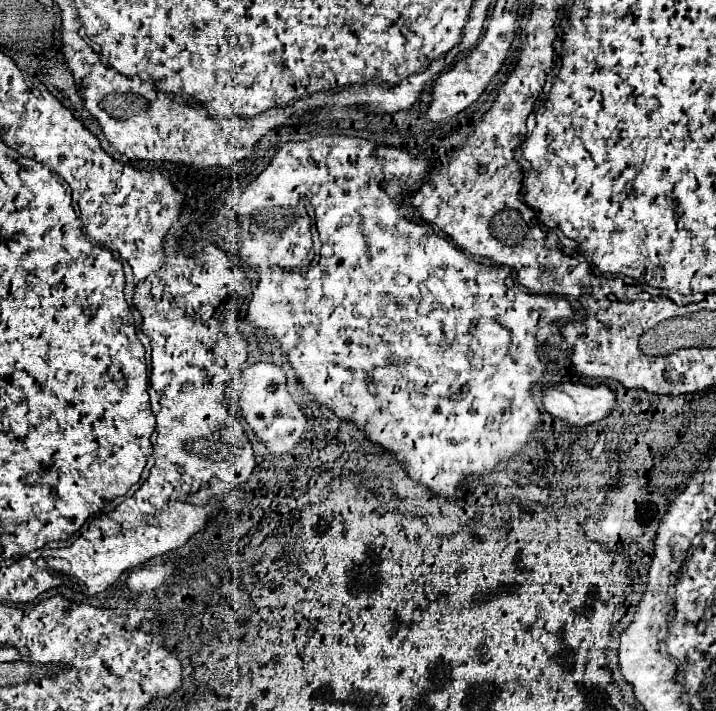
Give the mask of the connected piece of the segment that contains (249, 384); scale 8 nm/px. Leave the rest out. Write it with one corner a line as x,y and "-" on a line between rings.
256,363
242,371
242,383
244,385
240,391
240,409
246,423
256,431
260,441
268,445
272,455
288,453
304,433
306,417
286,391
284,371
270,363

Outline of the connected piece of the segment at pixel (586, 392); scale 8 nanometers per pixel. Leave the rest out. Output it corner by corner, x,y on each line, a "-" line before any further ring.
560,383
544,391
544,409
578,427
604,419
614,407
616,391
608,385

